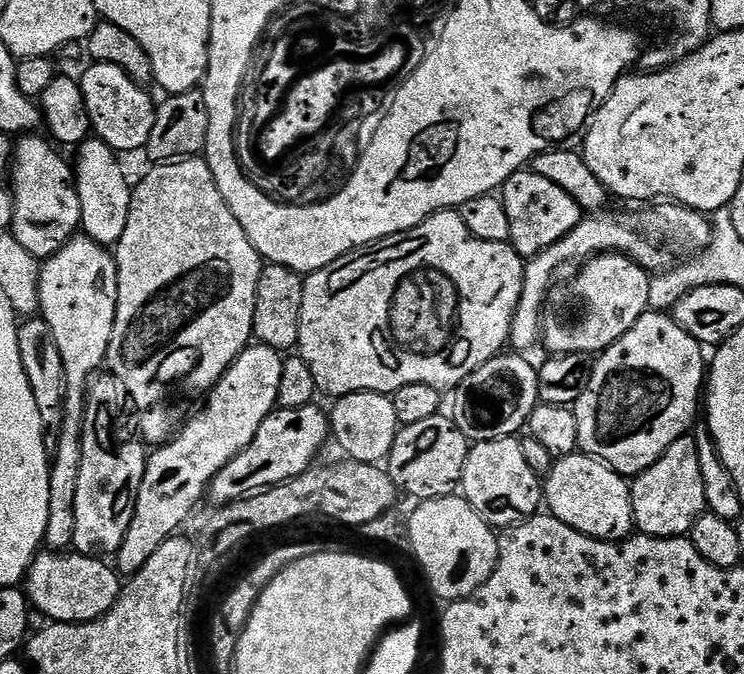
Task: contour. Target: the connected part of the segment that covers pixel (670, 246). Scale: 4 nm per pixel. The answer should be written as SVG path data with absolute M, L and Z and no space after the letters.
M664 202L657 208L660 208L657 212L648 212L644 217L635 216L632 212L623 216L620 212L612 212L613 210L585 215L580 224L574 226L570 234L566 234L566 238L554 242L554 246L550 246L542 254L531 257L524 269L522 294L508 329L511 347L516 347L513 349L517 353L524 354L529 351L527 348L541 343L542 321L546 316L544 299L548 296L552 275L563 264L579 265L594 256L619 254L633 260L645 270L660 270L671 265L677 258L684 258L707 248L712 240L712 225L705 213L695 212L693 208L685 208L683 204L675 202Z

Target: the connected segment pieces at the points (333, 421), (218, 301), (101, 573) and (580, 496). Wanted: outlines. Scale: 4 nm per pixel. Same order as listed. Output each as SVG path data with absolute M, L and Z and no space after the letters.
M355 392L339 397L330 408L330 436L340 443L343 454L349 460L363 464L380 464L387 461L390 450L400 431L398 414L394 414L391 395L383 392Z
M203 158L155 165L150 170L150 174L132 188L129 217L124 233L114 245L114 255L116 257L116 273L118 274L118 302L116 303L116 321L112 331L112 341L108 347L106 364L111 375L117 376L122 382L122 386L126 386L131 403L135 407L137 404L140 408L156 408L141 422L141 430L139 429L139 431L149 445L152 443L152 446L159 446L165 443L174 432L171 414L160 407L175 392L189 392L192 396L201 395L200 397L211 392L213 386L224 377L225 370L244 353L245 348L249 347L250 341L253 339L252 319L254 318L254 302L258 290L262 257L258 254L258 250L254 250L250 238L246 238L246 230L242 230L242 226L238 226L238 218L234 218L226 198L222 198L222 190L218 190L218 182L214 182L214 174L210 170L207 160Z
M41 550L28 568L26 595L29 605L47 619L62 624L89 624L102 618L115 606L122 580L111 563L95 556L73 554L68 550Z
M579 450L570 456L559 457L553 463L550 474L542 484L542 500L547 511L556 516L566 526L599 540L627 540L634 532L632 519L632 490L629 481L619 476L608 464L603 464L595 456L587 455Z

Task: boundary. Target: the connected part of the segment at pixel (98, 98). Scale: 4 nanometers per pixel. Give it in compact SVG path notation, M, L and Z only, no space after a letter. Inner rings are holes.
M89 63L79 86L84 96L85 112L94 136L117 154L138 147L147 148L150 130L154 130L157 105L148 97L147 87L135 84L118 66Z

